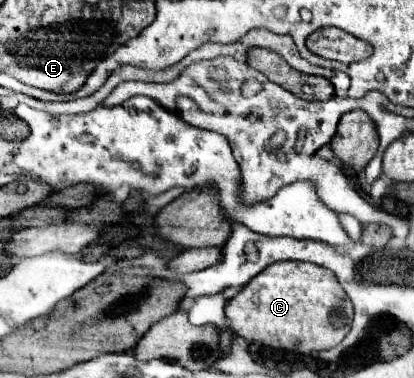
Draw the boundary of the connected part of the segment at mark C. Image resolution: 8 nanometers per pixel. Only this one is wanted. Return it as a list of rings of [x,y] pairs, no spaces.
[[[278,261],[272,263],[272,267],[266,267],[256,279],[250,279],[248,285],[244,285],[224,309],[228,317],[228,329],[232,329],[234,335],[240,335],[248,343],[262,343],[272,349],[284,349],[294,351],[302,355],[310,355],[312,351],[324,351],[336,347],[352,325],[352,303],[346,297],[344,289],[340,287],[336,275],[332,271],[304,261]]]

